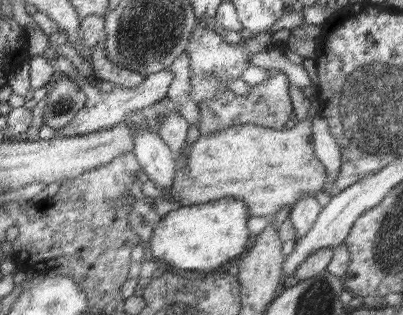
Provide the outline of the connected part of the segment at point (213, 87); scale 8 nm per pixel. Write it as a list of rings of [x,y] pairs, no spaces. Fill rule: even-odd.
[[[196,25],[195,31],[192,32],[190,43],[184,52],[189,56],[191,76],[191,99],[198,106],[204,99],[215,97],[217,91],[225,91],[231,79],[239,79],[243,72],[251,65],[249,55],[259,52],[268,52],[273,49],[275,44],[273,34],[259,33],[251,38],[243,39],[241,44],[230,44],[226,42],[220,34],[215,33],[211,29]]]

